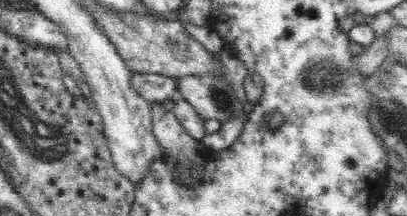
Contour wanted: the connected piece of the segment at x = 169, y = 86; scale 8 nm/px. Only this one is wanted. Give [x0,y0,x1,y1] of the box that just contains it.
[129,70,176,101]

